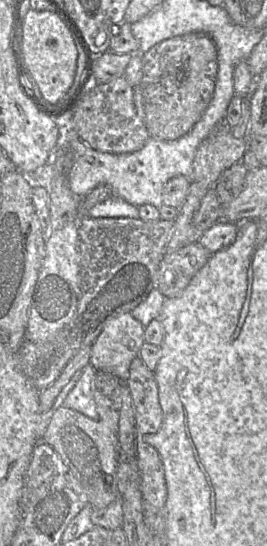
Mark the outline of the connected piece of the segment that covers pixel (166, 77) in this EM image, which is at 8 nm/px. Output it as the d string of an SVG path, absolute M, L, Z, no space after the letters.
M188 33L166 39L141 53L143 76L139 83L144 123L150 138L171 141L187 134L200 120L215 90L217 47L205 33Z

